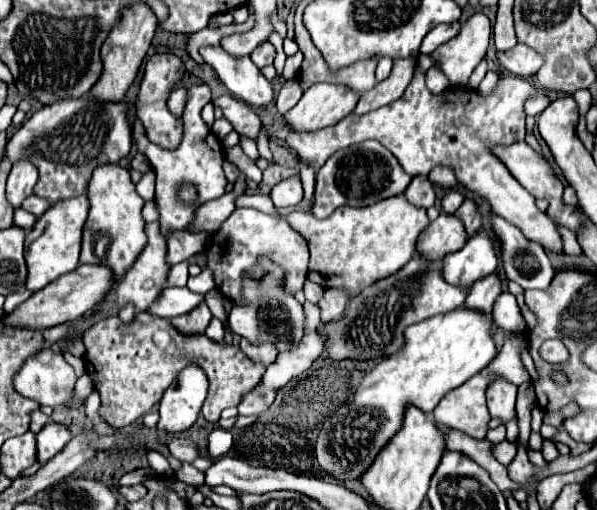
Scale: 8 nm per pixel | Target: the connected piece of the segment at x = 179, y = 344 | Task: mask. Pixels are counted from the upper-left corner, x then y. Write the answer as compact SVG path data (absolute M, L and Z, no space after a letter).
M148 312L136 314L128 326L116 316L104 318L86 330L82 340L86 344L86 372L94 378L94 388L102 398L100 416L114 428L124 428L150 412L154 404L160 402L166 386L190 360L198 362L210 380L210 390L202 406L202 414L208 422L218 422L224 408L238 406L242 396L246 396L264 374L264 368L250 362L240 346L216 344L206 336L182 336L168 320L158 320Z

